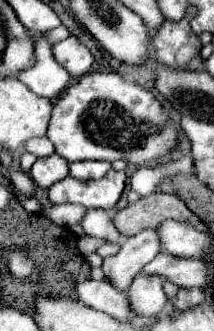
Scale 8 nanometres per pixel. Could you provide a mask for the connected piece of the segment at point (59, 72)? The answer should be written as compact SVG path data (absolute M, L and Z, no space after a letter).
M33 32L35 40L35 64L29 70L17 74L29 90L43 98L57 98L69 84L69 72L53 58L53 44L41 32Z

